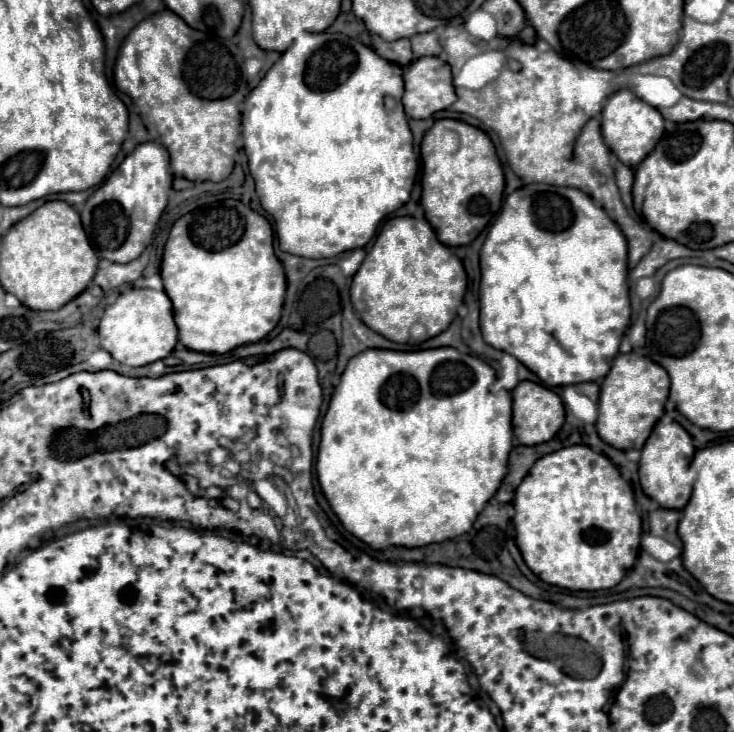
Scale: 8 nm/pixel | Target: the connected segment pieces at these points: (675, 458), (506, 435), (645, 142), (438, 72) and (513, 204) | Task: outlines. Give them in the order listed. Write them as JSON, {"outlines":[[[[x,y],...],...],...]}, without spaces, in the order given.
{"outlines":[[[[657,423],[645,447],[641,449],[639,483],[643,493],[653,501],[657,501],[663,509],[681,511],[687,505],[687,499],[691,497],[691,489],[693,489],[691,479],[687,475],[693,453],[695,453],[693,439],[679,423]]],[[[439,347],[439,349],[427,349],[427,351],[375,351],[367,349],[359,355],[355,355],[343,375],[341,383],[335,387],[329,409],[321,423],[321,445],[317,453],[317,479],[319,485],[331,503],[333,511],[337,513],[343,527],[371,545],[373,549],[385,549],[391,545],[401,547],[423,547],[429,543],[439,543],[445,539],[459,537],[467,533],[475,521],[475,515],[481,513],[485,503],[495,495],[499,489],[503,475],[507,473],[507,455],[511,451],[511,439],[513,439],[513,427],[511,427],[511,393],[491,391],[491,385],[495,381],[495,371],[479,361],[473,355],[459,353],[453,347]]],[[[621,89],[621,91],[613,93],[603,107],[601,131],[603,131],[605,143],[619,157],[619,161],[629,165],[629,167],[637,167],[653,151],[655,143],[661,139],[663,117],[655,107],[643,103],[629,89]]],[[[419,57],[407,65],[403,73],[404,93],[401,103],[407,117],[411,119],[429,119],[433,113],[447,109],[455,103],[455,87],[451,81],[451,67],[449,63],[441,61],[439,57]]],[[[523,185],[513,191],[481,247],[481,331],[487,345],[517,357],[547,387],[605,377],[631,321],[627,241],[605,209],[573,187]]]]}

